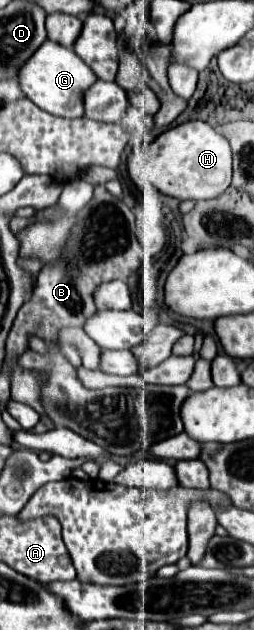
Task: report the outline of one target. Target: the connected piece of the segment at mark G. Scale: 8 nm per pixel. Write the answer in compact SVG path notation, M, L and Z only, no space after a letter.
M45 41L39 51L23 65L23 71L19 71L19 85L27 99L31 99L37 107L51 115L59 117L83 117L83 95L85 91L97 81L97 75L93 69L79 59L79 55L73 49L67 49L59 43Z

